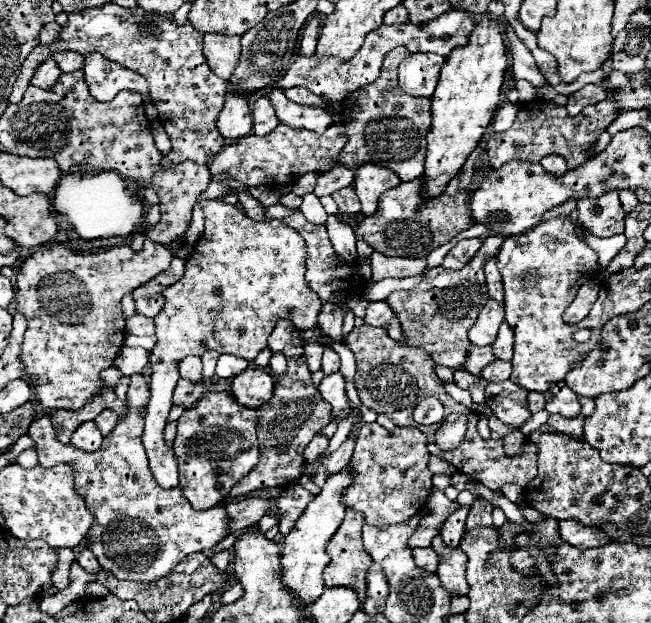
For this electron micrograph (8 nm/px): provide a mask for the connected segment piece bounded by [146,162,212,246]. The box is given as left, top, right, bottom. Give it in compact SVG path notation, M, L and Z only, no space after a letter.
M182 162L178 166L160 170L152 178L152 188L160 196L160 222L154 226L146 224L146 236L164 246L172 246L172 242L184 240L186 230L192 222L192 208L194 208L200 192L204 192L208 188L210 178L212 178L212 174L210 174L208 166L200 166L200 164L192 164L192 162Z

